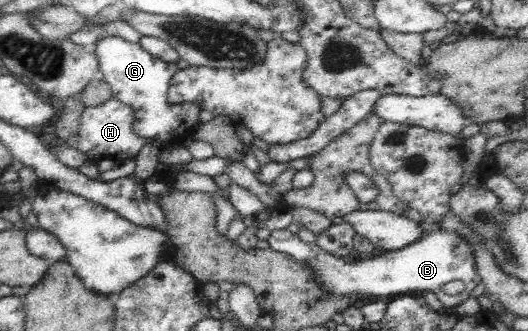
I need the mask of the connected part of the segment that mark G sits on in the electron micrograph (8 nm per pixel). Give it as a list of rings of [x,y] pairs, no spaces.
[[[104,36],[93,51],[98,58],[100,79],[111,86],[112,96],[116,100],[133,109],[134,135],[153,139],[163,149],[194,136],[194,127],[201,123],[198,118],[201,107],[197,103],[172,105],[168,102],[167,94],[174,73],[179,70],[176,63],[166,63],[166,60],[158,59],[144,50],[139,43],[133,44],[118,36]]]

